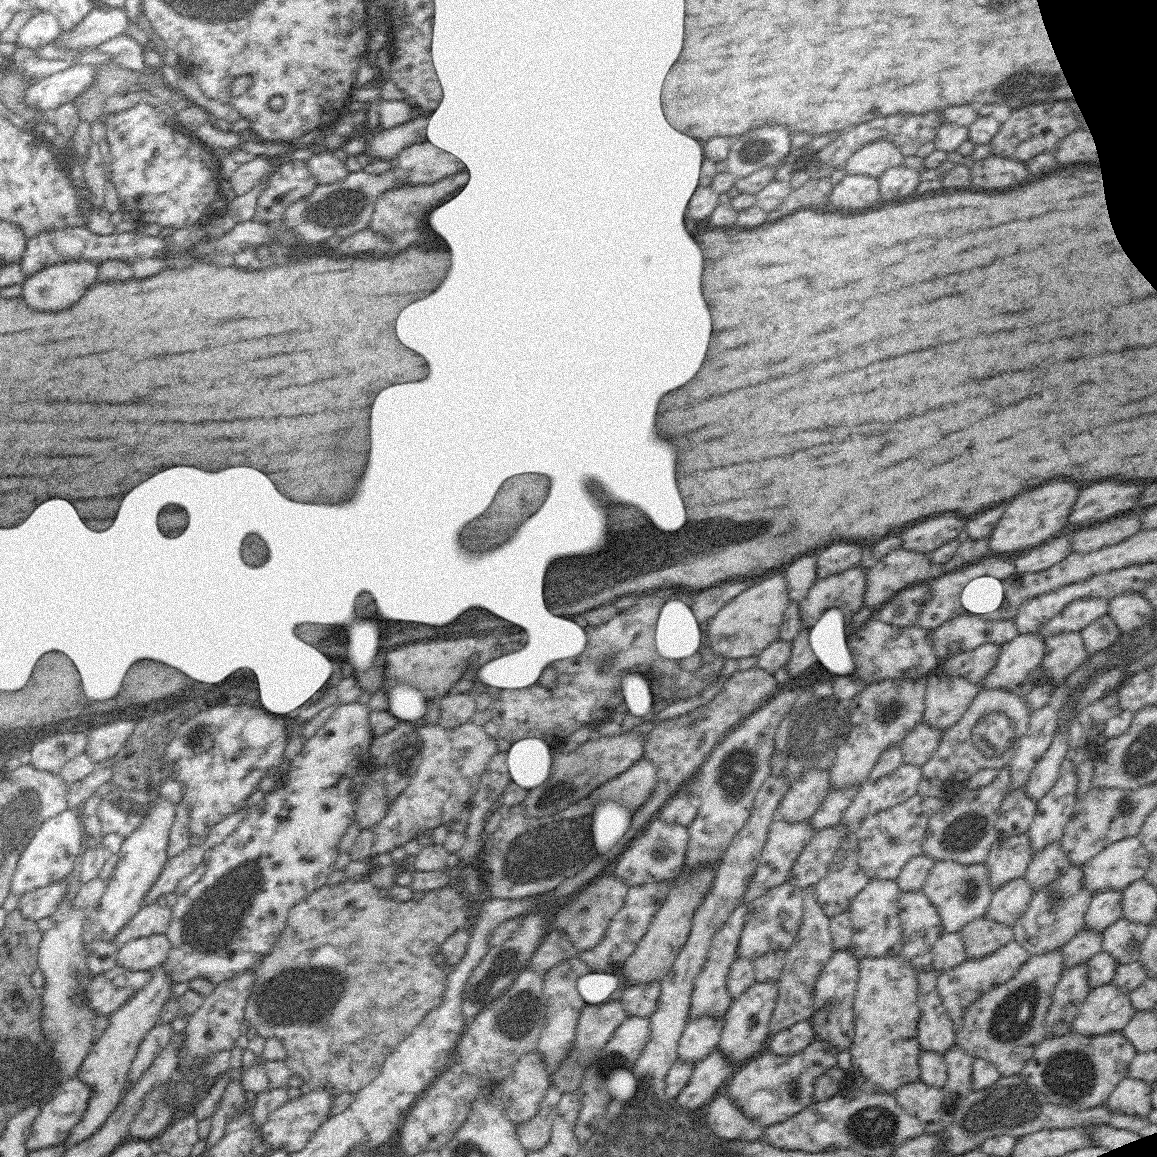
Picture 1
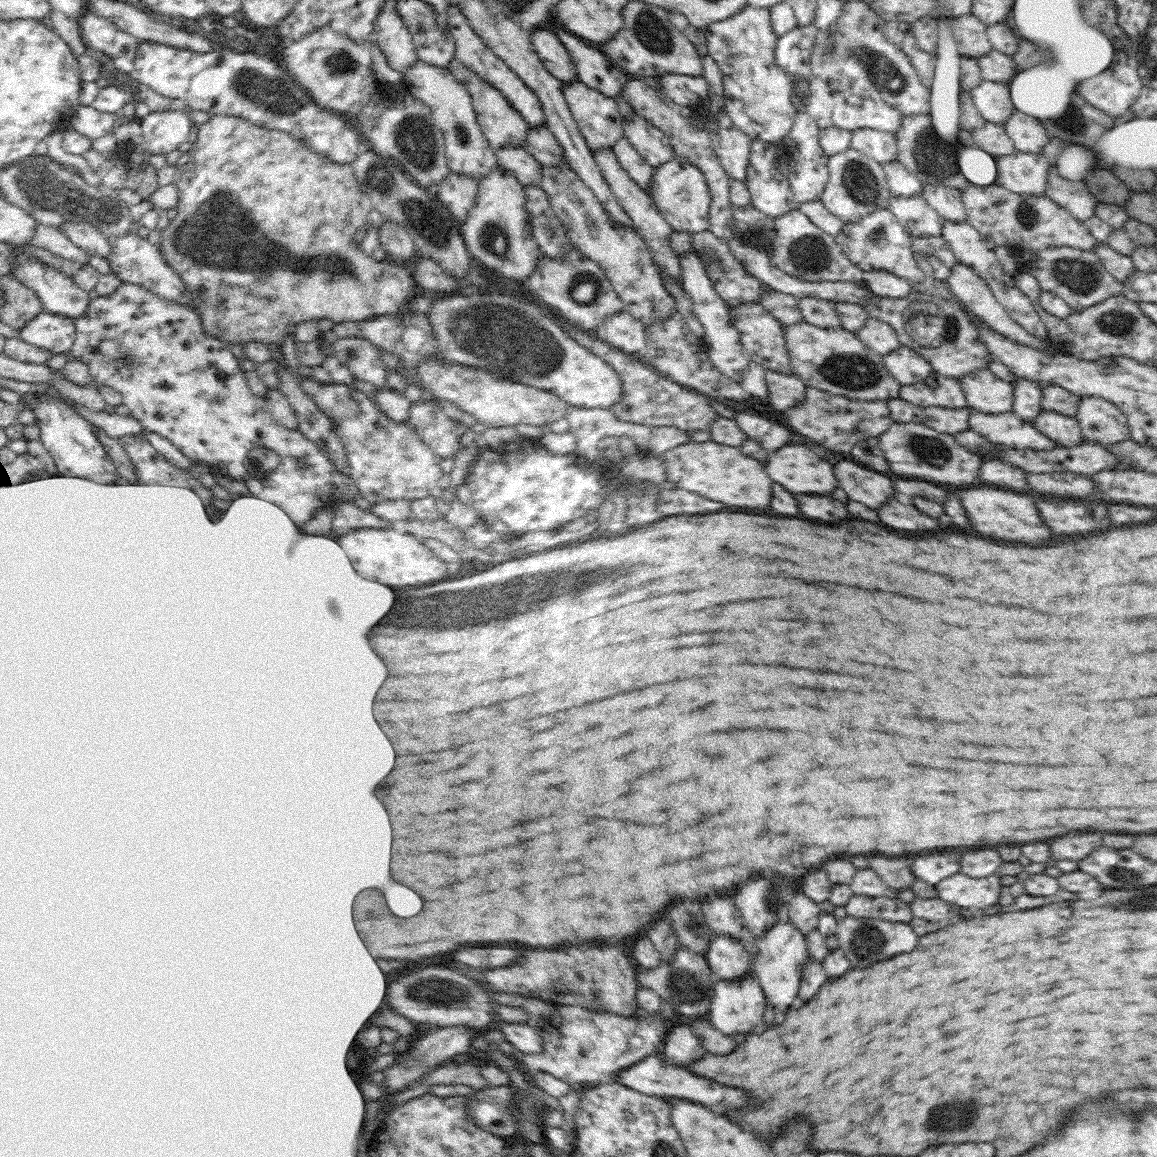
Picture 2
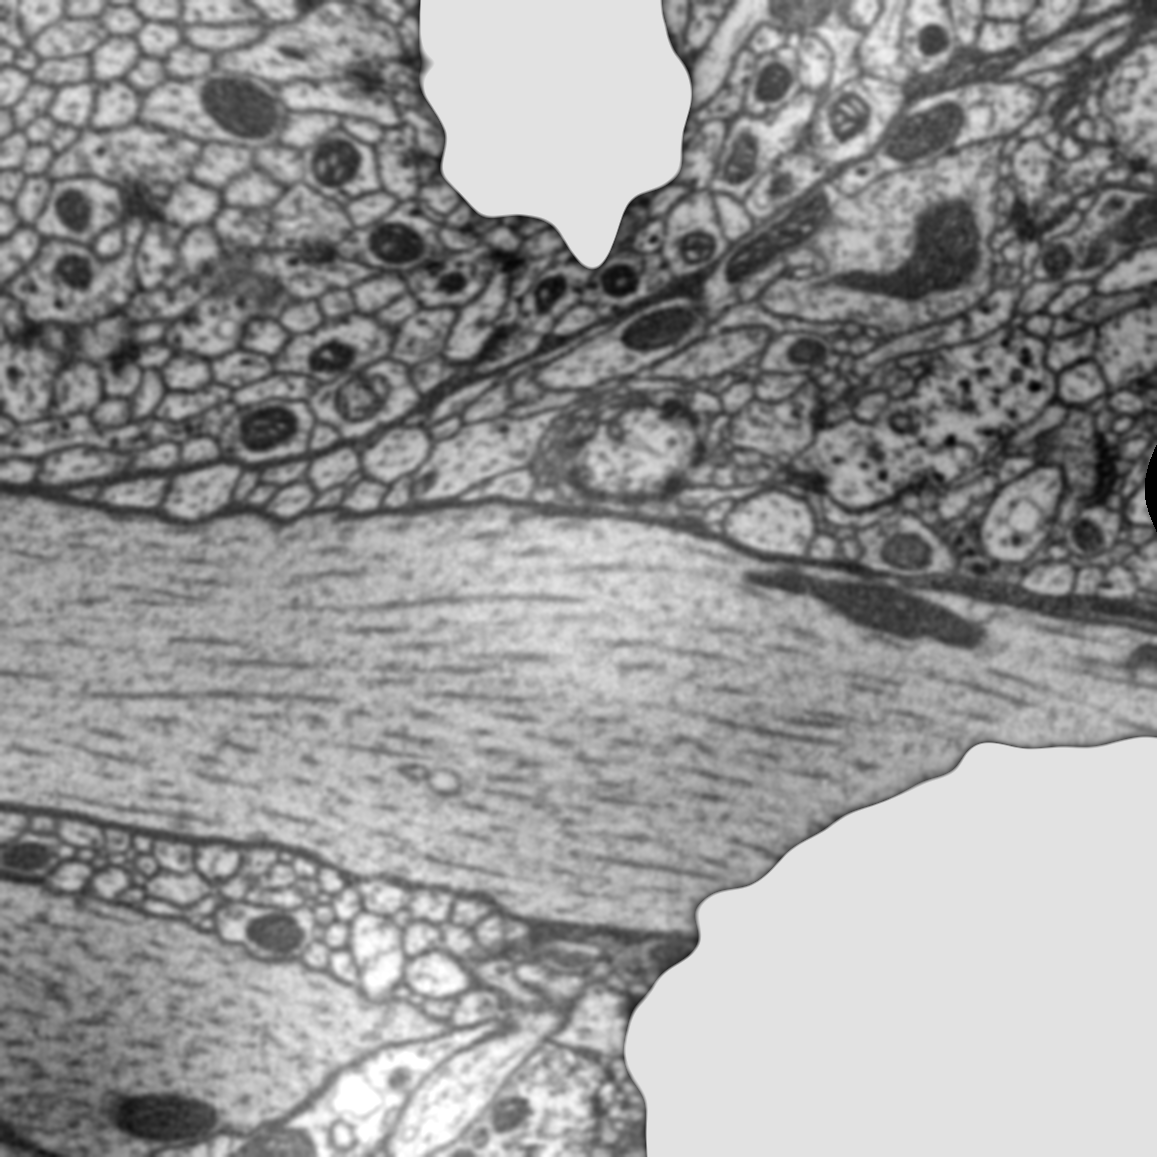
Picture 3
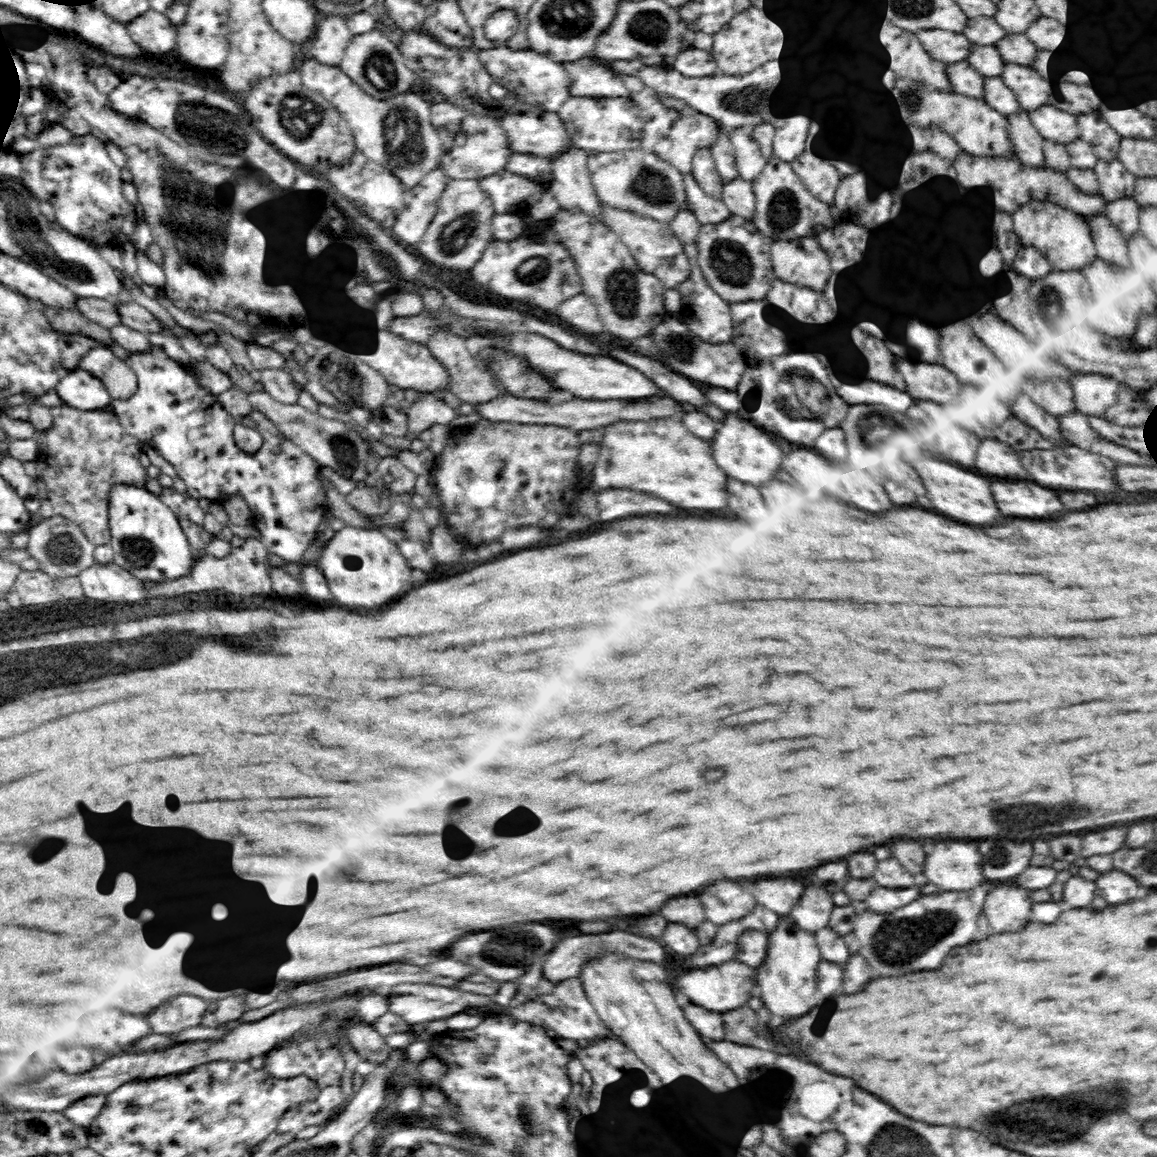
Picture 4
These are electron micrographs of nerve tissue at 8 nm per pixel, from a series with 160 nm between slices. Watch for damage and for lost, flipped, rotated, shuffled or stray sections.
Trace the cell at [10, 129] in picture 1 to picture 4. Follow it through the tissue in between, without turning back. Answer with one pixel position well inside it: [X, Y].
[183, 1128]

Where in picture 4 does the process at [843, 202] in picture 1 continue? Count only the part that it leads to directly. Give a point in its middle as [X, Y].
[954, 866]

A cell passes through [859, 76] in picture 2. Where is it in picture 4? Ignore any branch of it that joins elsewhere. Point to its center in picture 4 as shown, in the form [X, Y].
[904, 54]

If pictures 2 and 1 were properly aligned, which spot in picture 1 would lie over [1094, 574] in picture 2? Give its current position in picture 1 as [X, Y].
[1081, 454]

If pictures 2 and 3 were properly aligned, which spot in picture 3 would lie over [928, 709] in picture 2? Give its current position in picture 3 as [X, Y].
[216, 694]

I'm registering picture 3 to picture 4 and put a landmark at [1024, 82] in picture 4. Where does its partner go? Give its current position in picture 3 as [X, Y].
[99, 61]

